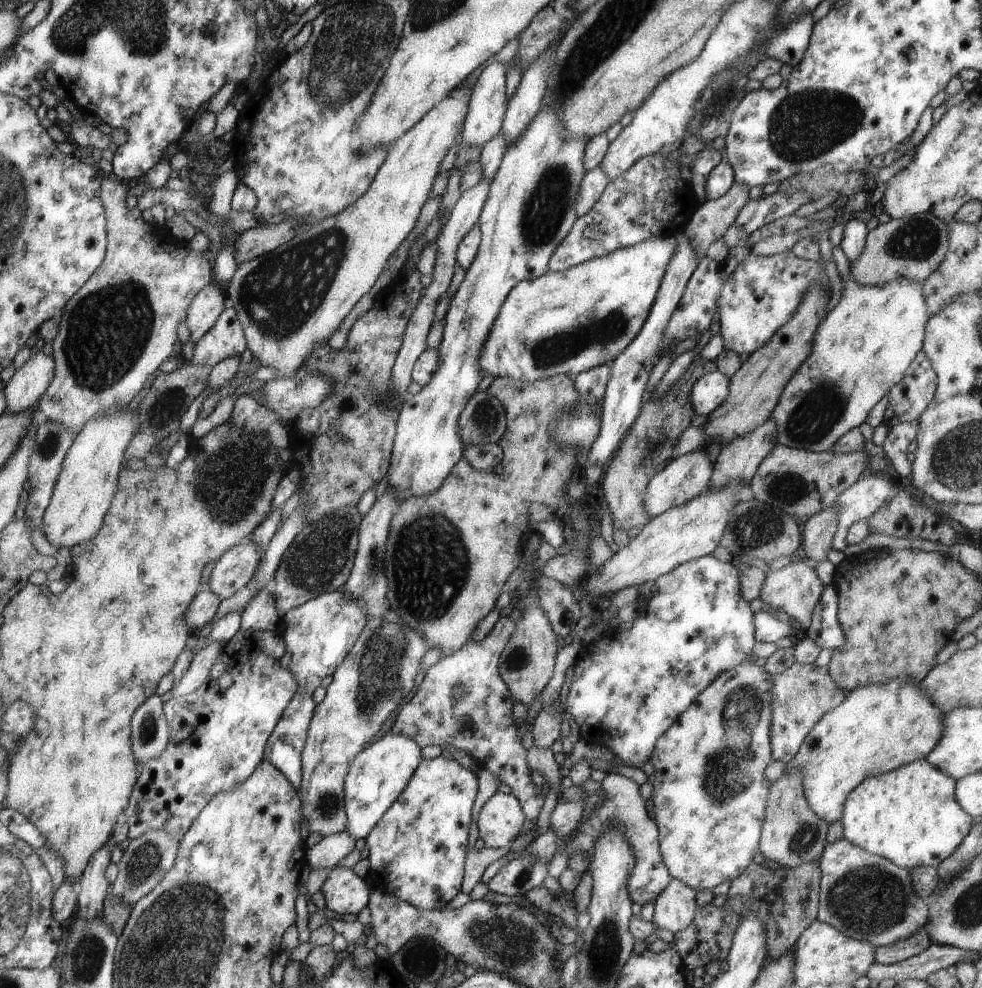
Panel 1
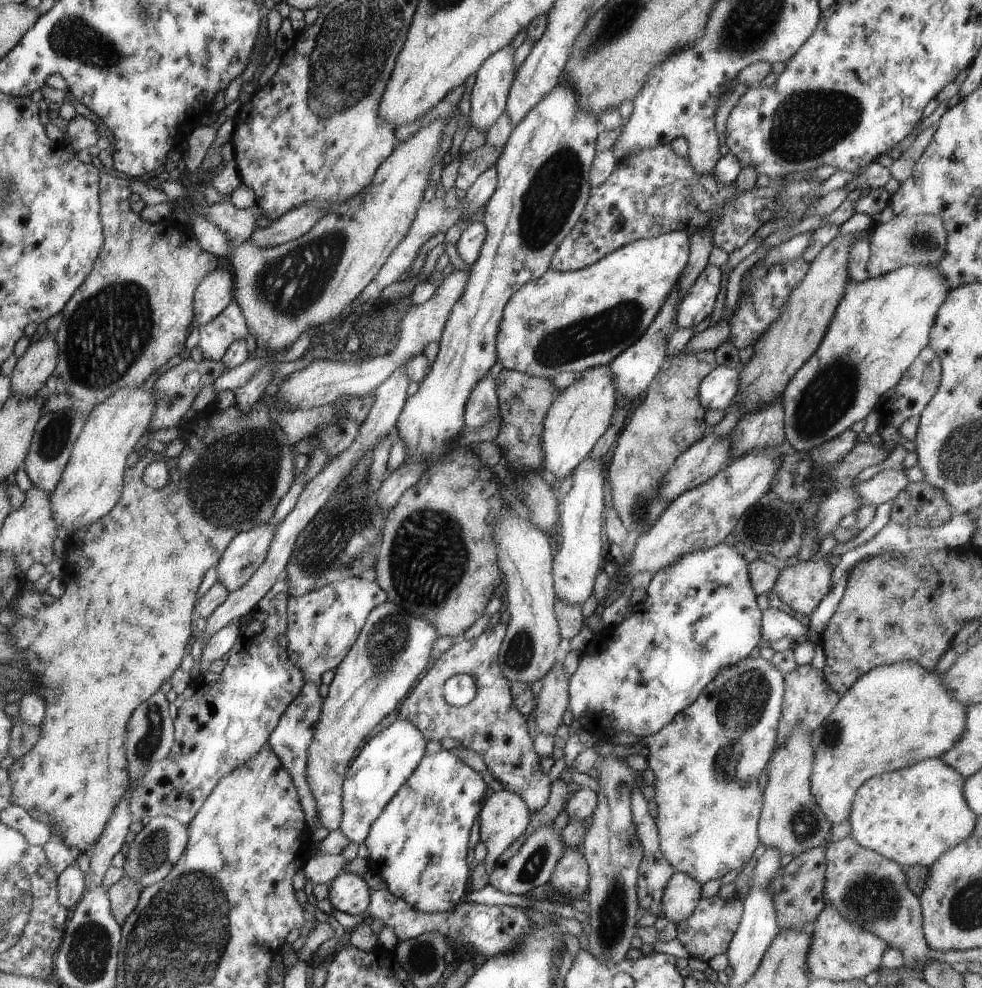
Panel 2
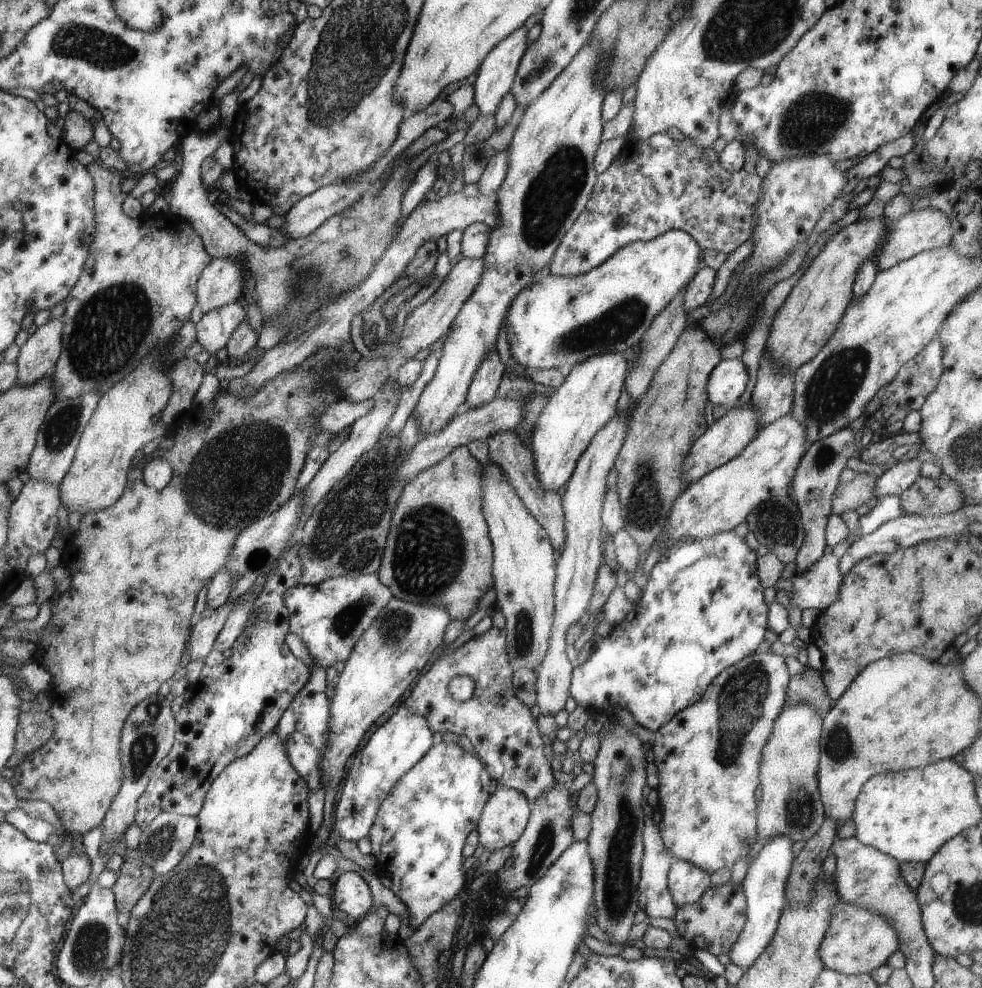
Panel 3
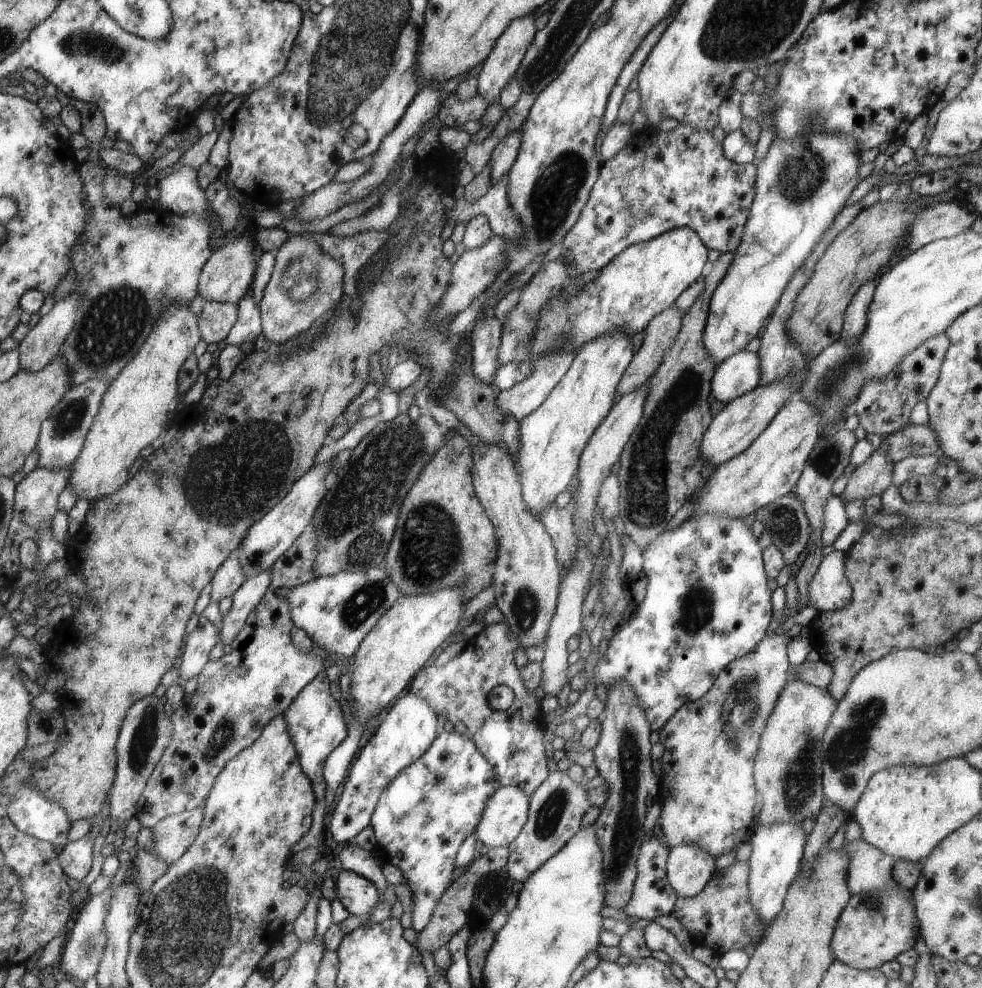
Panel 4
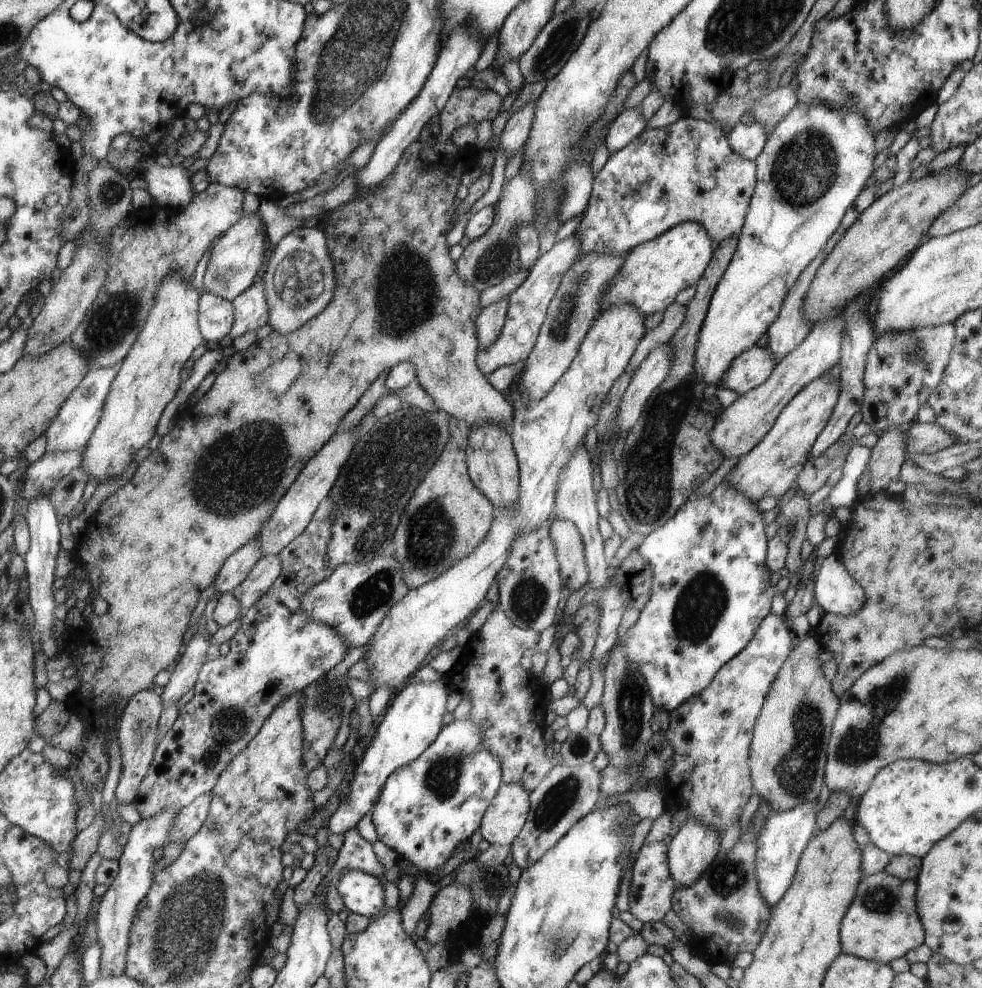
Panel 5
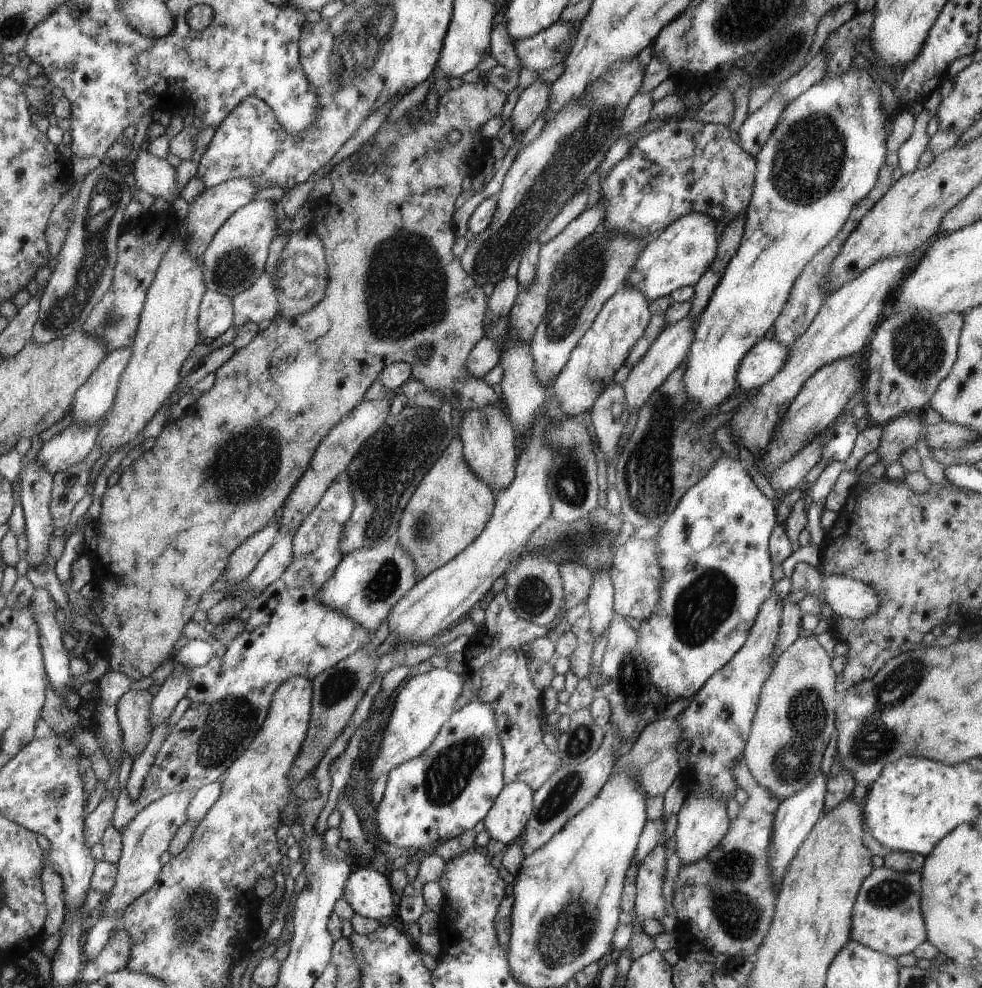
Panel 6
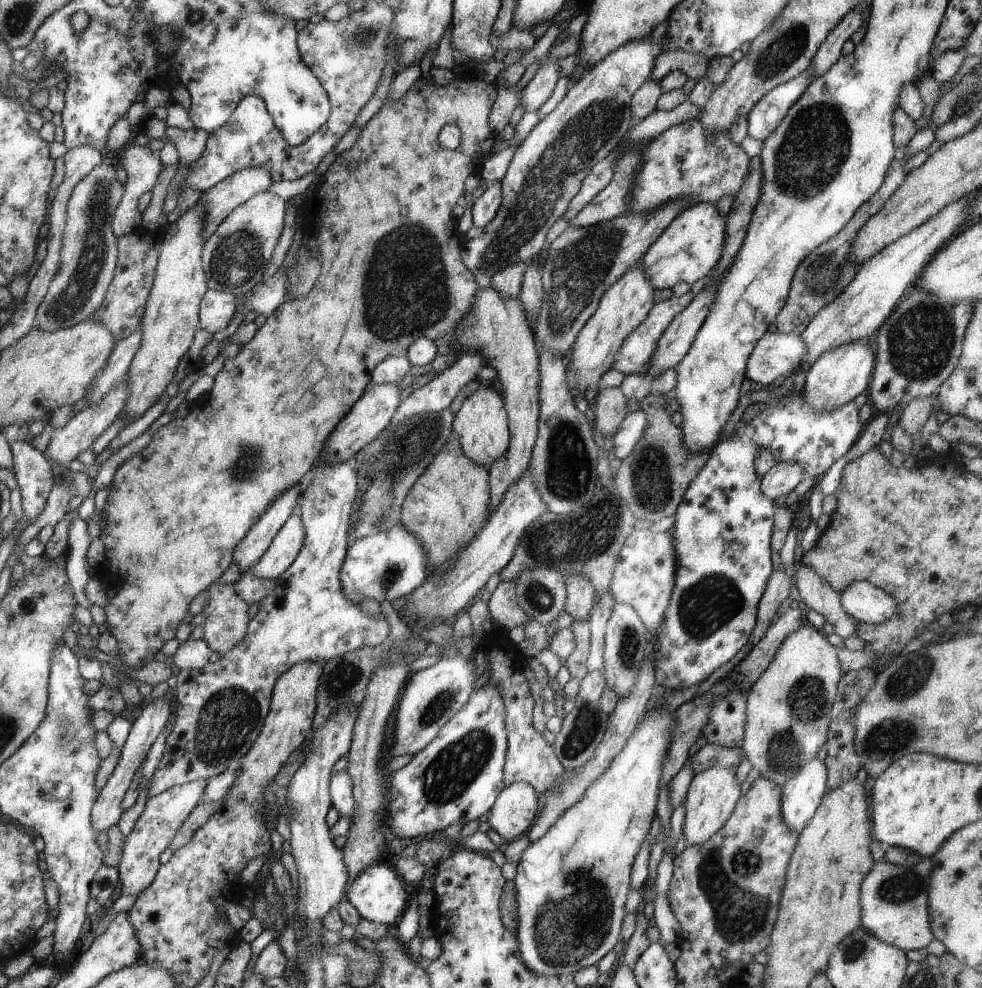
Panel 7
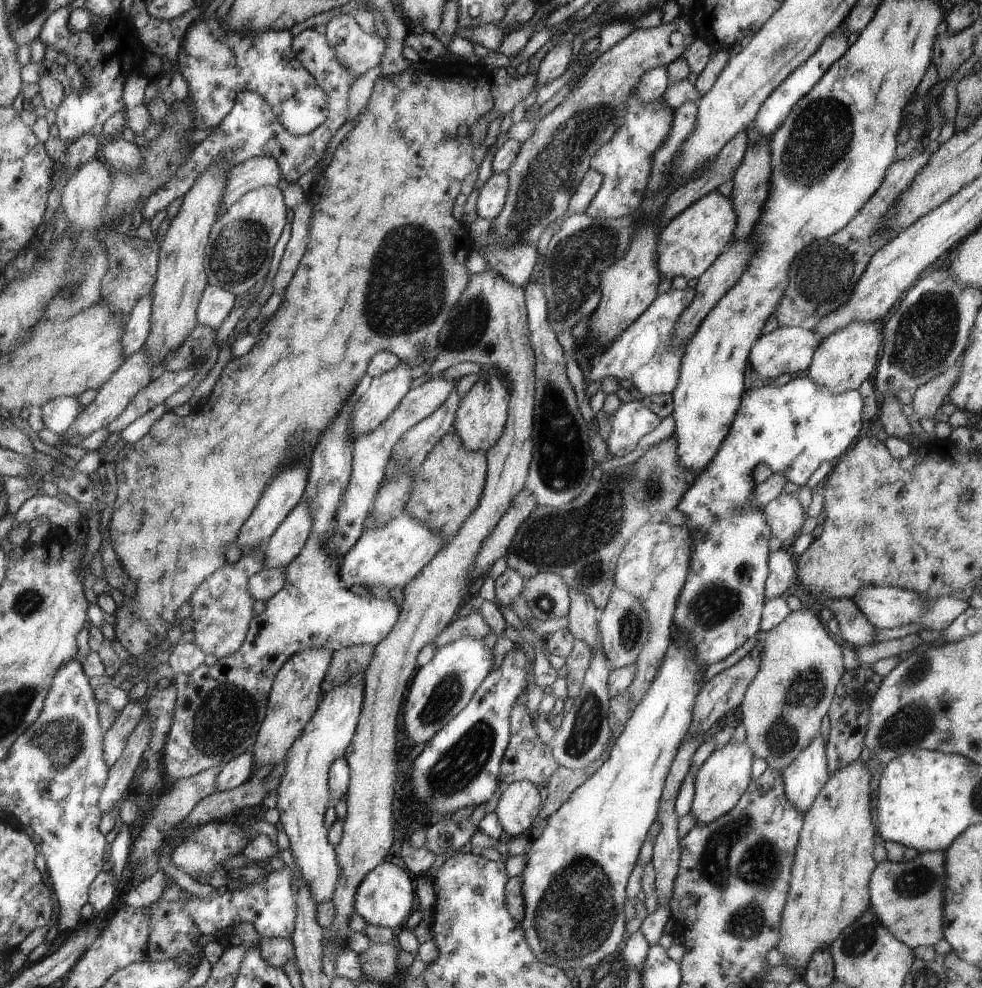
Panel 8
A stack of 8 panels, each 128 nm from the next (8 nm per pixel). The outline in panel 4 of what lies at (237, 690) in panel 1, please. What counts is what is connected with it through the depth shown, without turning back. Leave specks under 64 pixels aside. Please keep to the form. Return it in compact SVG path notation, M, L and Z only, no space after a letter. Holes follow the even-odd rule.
M310 524L293 546L270 568L272 582L264 598L246 619L242 632L232 642L232 652L225 654L218 661L208 661L197 676L196 690L192 694L186 694L182 702L176 706L176 712L169 718L174 730L172 742L164 750L137 802L135 818L144 828L154 828L167 816L203 807L209 792L216 785L217 776L224 771L226 764L254 744L273 719L285 714L288 706L304 686L310 684L325 669L324 658L328 655L324 650L312 645L310 652L302 652L292 644L290 637L290 630L294 628L292 609L289 600L281 595L282 590L296 588L316 578L314 568L317 554L317 532Z

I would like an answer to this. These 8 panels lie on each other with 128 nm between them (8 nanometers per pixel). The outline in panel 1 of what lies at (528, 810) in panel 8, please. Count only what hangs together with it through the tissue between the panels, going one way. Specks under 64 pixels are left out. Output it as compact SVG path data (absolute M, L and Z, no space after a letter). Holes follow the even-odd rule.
M496 791L488 800L481 802L476 813L476 824L480 829L480 839L486 847L500 849L508 847L508 842L516 838L524 824L524 806L512 794Z

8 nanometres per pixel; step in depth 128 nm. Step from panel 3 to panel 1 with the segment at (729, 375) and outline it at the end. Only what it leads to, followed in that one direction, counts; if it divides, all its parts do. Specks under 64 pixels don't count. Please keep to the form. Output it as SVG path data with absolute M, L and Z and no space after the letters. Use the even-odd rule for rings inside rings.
M716 370L702 376L692 391L693 408L697 415L712 415L730 395L730 380L726 374Z

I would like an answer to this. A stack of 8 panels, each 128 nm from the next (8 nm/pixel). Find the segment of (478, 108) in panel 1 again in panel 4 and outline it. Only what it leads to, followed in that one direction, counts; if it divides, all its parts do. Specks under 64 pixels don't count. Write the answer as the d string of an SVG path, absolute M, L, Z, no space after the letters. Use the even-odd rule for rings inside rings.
M534 12L530 16L524 16L524 18L514 20L510 24L508 30L504 35L501 35L497 40L496 46L490 51L488 58L485 60L480 74L477 79L477 92L478 95L486 97L492 104L499 102L502 91L509 86L509 83L513 80L517 74L518 67L521 66L521 60L525 58L526 51L529 50L530 44L537 36L537 28L535 19L537 16Z

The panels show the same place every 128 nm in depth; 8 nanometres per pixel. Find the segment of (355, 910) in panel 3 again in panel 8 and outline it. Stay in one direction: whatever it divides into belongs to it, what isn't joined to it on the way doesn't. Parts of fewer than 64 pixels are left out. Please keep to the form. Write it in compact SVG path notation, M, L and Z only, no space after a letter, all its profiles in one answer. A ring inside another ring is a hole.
M390 862L378 864L366 875L364 882L357 890L356 912L366 920L367 924L390 927L402 926L410 916L414 906L414 880L406 870Z

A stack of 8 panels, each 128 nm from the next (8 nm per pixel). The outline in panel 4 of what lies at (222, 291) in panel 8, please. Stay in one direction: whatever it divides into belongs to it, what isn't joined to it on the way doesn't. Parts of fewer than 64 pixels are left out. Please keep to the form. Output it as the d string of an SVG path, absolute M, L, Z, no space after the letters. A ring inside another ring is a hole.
M203 301L200 316L202 340L219 344L236 324L238 304Z

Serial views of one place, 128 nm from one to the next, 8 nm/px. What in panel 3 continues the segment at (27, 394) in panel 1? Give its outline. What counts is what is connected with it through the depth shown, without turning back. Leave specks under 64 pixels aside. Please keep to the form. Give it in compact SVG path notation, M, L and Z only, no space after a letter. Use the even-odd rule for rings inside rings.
M54 318L30 335L20 349L18 366L22 386L32 386L53 373L64 350L64 326L61 318Z

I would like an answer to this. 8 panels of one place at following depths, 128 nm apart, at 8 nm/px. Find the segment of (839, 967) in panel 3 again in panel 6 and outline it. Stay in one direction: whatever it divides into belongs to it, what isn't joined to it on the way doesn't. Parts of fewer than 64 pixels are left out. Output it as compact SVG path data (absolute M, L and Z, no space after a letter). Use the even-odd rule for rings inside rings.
M885 866L875 868L862 883L853 907L854 942L873 948L874 952L898 958L916 951L928 940L928 929L921 911L921 878L919 872L896 872Z

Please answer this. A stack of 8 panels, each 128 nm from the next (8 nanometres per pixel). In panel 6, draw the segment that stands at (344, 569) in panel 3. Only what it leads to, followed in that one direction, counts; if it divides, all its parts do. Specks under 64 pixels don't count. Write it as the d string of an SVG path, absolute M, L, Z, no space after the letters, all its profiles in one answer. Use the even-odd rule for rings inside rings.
M407 405L399 414L390 414L347 467L346 474L352 480L356 503L349 522L342 528L342 556L358 548L376 548L384 540L396 538L410 496L456 436L457 429L452 424L448 408L428 409Z

